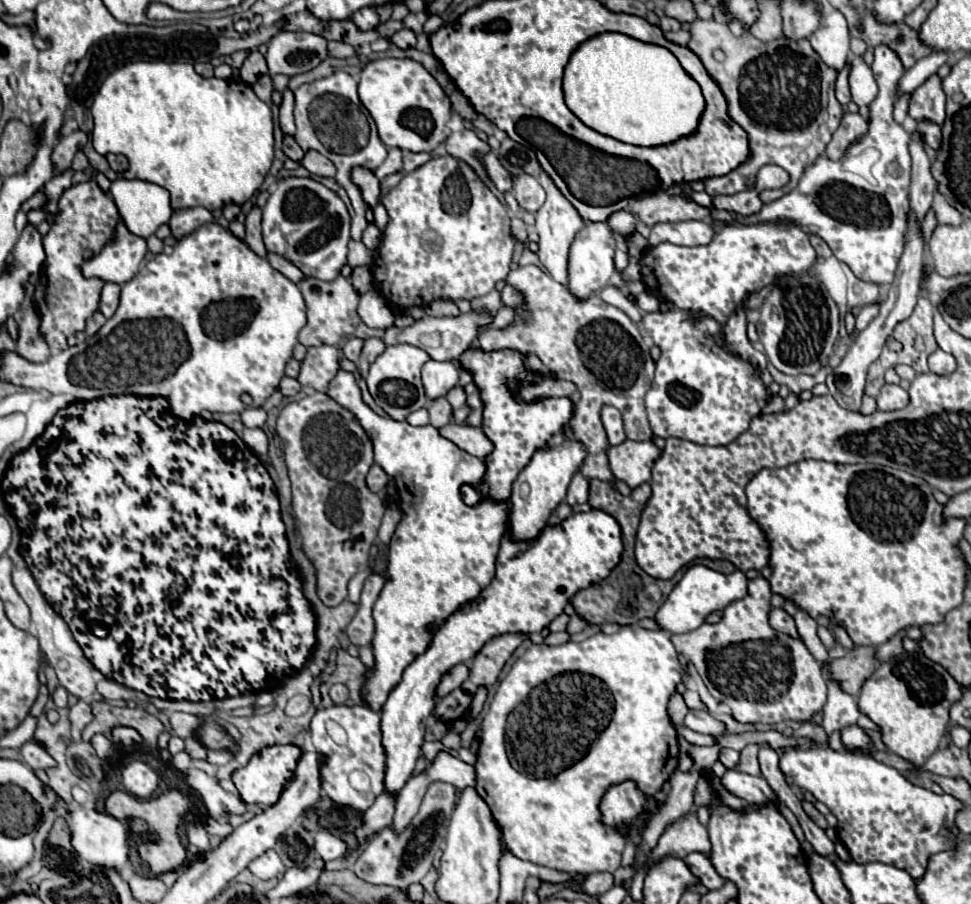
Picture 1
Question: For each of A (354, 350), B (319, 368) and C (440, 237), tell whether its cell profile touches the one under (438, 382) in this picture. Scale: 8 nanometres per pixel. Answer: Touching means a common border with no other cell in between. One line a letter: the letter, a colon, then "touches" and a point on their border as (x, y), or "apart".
A: apart
B: apart
C: apart

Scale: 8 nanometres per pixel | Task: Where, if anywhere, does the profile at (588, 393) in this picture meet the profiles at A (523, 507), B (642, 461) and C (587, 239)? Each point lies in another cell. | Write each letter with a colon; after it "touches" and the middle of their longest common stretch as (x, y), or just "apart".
A: touches (584, 449)
B: touches (608, 462)
C: touches (578, 296)

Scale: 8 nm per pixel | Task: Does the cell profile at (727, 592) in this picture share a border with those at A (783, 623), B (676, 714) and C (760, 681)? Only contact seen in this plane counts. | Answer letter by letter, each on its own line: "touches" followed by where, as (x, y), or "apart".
A: apart
B: touches (669, 715)
C: touches (681, 633)

